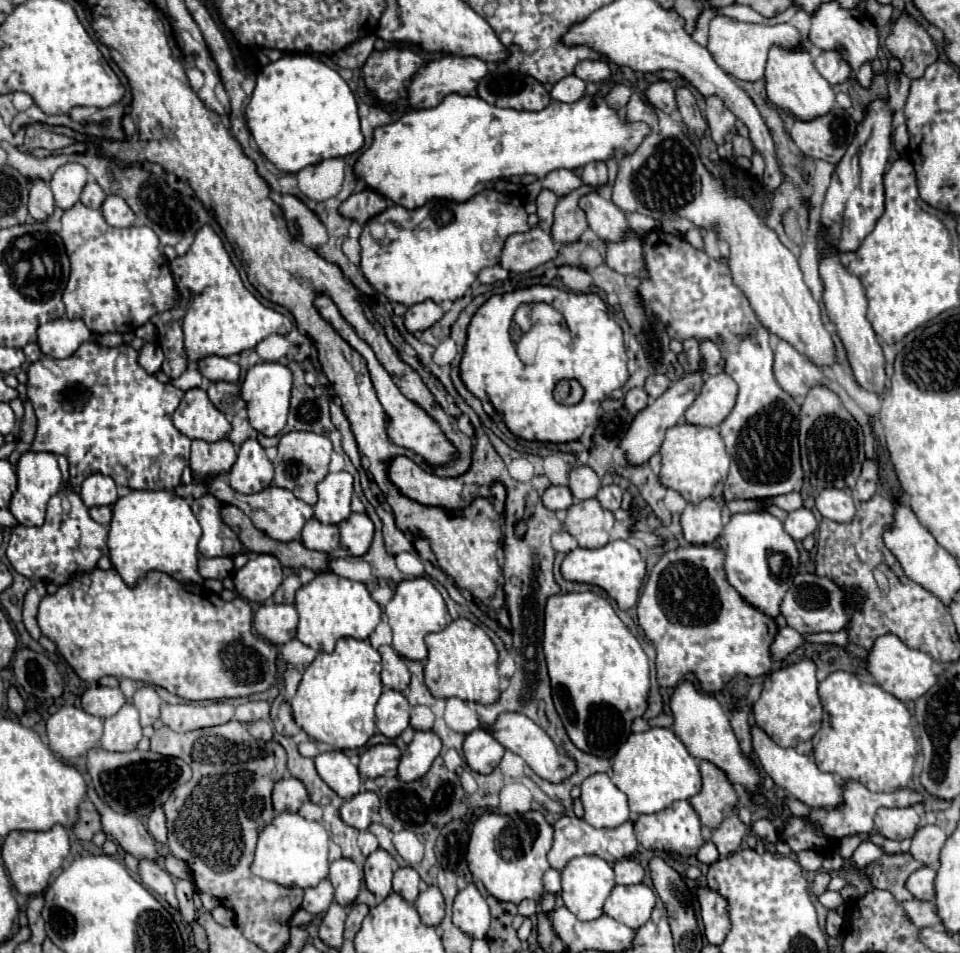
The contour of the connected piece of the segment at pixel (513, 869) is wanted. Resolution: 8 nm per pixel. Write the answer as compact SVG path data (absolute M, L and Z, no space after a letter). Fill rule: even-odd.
M484 812L472 828L466 862L474 880L480 880L488 894L500 902L520 904L526 898L540 900L542 874L550 868L546 854L552 848L552 826L540 812L526 812L522 816L506 816L498 812Z

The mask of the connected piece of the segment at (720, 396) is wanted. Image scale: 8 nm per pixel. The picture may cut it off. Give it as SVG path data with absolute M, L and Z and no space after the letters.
M720 372L708 376L694 404L686 410L686 420L696 426L720 426L722 420L732 412L732 406L736 404L736 394L738 386L728 374Z

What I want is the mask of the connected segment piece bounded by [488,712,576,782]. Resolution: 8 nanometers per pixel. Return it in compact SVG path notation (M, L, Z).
M504 712L504 714L500 714L496 718L496 722L492 726L488 726L488 730L504 748L508 748L514 754L522 756L524 762L544 780L562 782L564 778L568 778L570 774L576 772L576 764L572 762L572 758L568 758L562 750L558 750L558 746L552 742L552 738L548 738L548 734L544 734L544 730L540 730L540 726L536 726L524 714Z

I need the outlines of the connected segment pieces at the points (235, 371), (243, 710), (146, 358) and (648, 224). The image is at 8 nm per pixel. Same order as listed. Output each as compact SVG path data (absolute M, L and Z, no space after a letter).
M206 356L198 360L198 370L212 382L238 382L240 366L222 356Z
M264 700L258 702L246 702L236 706L236 714L234 718L242 724L246 722L254 722L254 720L268 720L268 712L270 712L270 704Z
M146 342L146 346L138 354L138 362L140 366L144 366L144 370L148 370L148 374L156 374L162 368L164 354L160 346L156 346L156 342Z
M628 212L626 214L626 220L630 224L632 230L636 230L640 236L648 234L648 230L654 230L656 228L656 222L644 214L636 214L636 212Z

